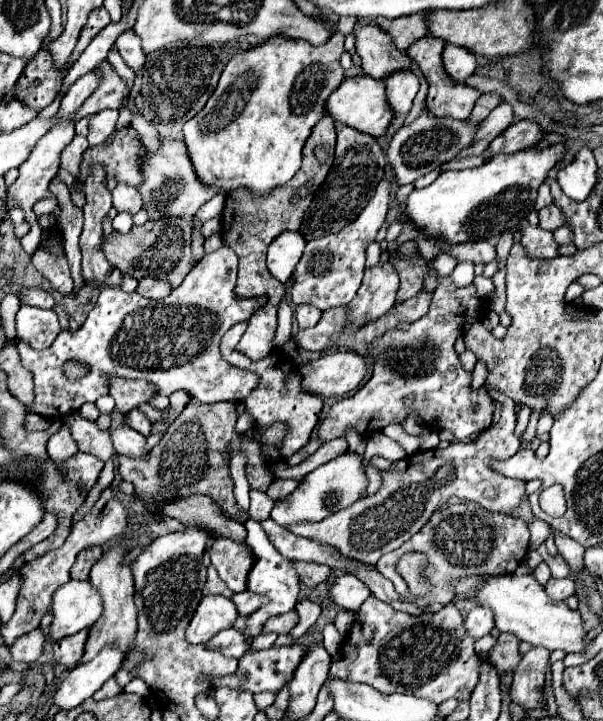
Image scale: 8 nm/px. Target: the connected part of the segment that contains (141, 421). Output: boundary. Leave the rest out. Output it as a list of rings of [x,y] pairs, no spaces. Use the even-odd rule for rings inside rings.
[[[139,410],[127,412],[127,414],[125,414],[125,424],[131,426],[133,430],[137,430],[137,432],[143,434],[143,436],[149,436],[149,434],[151,434],[151,422],[149,422],[149,420],[143,416],[143,412],[139,412]]]

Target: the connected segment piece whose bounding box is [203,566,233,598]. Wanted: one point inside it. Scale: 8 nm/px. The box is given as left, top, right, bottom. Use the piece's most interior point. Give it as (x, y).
(215, 585)

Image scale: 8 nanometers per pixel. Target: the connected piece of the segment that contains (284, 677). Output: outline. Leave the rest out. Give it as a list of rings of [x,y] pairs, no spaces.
[[[302,645],[292,646],[272,646],[269,649],[259,650],[259,652],[247,652],[239,660],[239,672],[247,672],[247,678],[243,680],[241,674],[225,676],[225,678],[215,678],[213,686],[229,686],[237,690],[249,690],[253,694],[271,690],[279,692],[291,678],[299,662],[303,660],[306,648]]]

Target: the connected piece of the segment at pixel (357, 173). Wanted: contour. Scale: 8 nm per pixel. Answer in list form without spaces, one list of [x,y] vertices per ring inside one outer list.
[[[335,124],[337,130],[337,150],[335,150],[335,162],[331,166],[331,172],[327,180],[321,184],[321,188],[315,192],[315,198],[309,206],[309,210],[303,216],[301,224],[301,234],[307,240],[321,238],[329,232],[337,232],[349,222],[357,218],[357,214],[363,210],[367,204],[367,198],[373,194],[373,188],[383,176],[385,170],[385,156],[381,152],[381,146],[377,140],[369,134],[359,134],[357,130],[345,126],[345,124]]]

